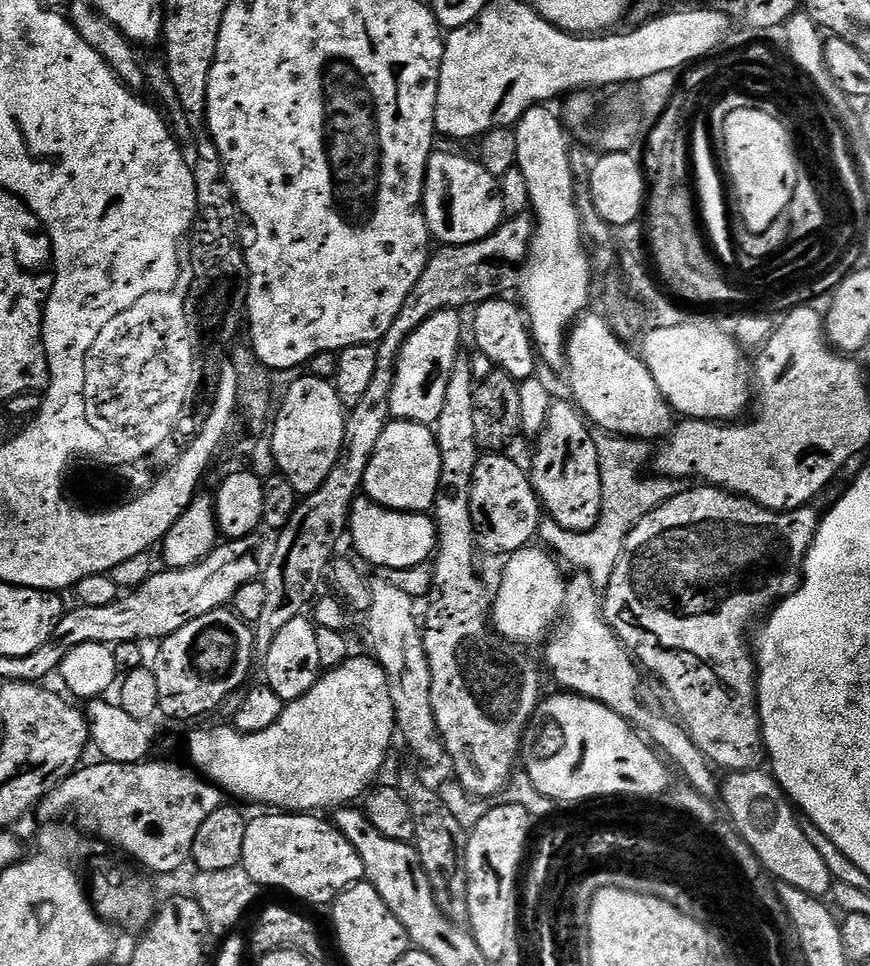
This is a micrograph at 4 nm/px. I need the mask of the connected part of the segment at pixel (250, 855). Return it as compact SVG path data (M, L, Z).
M268 814L272 816L256 816L248 820L246 826L246 842L242 845L242 867L261 889L281 888L308 904L331 905L336 897L347 888L364 880L362 858L354 846L336 829L335 823L328 824L316 814Z

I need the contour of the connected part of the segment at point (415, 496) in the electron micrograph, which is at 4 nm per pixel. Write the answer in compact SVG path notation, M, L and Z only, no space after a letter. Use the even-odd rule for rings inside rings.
M393 419L382 430L382 438L378 438L378 446L374 446L374 454L370 458L370 466L366 466L363 495L373 500L382 508L392 508L395 512L427 513L436 503L436 491L440 481L440 451L436 445L436 433L429 425L415 424L409 420Z

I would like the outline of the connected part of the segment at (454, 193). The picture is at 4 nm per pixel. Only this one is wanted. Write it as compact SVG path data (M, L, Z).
M433 151L424 179L424 217L433 241L441 240L444 246L477 244L506 219L497 177L488 173L479 159Z

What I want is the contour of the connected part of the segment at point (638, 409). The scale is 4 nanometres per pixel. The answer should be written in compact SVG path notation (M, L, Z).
M581 315L566 337L566 373L576 408L583 413L589 425L597 424L600 427L597 429L604 434L649 442L667 437L674 427L674 413L668 399L658 390L658 382L654 382L643 359L635 351L628 352L629 347L615 336L603 315L588 315Z

